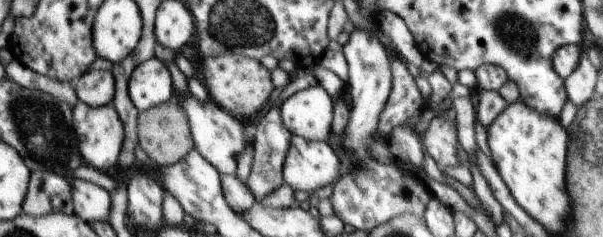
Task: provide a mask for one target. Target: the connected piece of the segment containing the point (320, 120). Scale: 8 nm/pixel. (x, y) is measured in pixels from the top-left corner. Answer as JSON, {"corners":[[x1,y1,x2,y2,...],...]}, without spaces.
{"corners":[[321,85,309,87,284,100,280,113,293,135,326,142,332,132,334,100]]}

